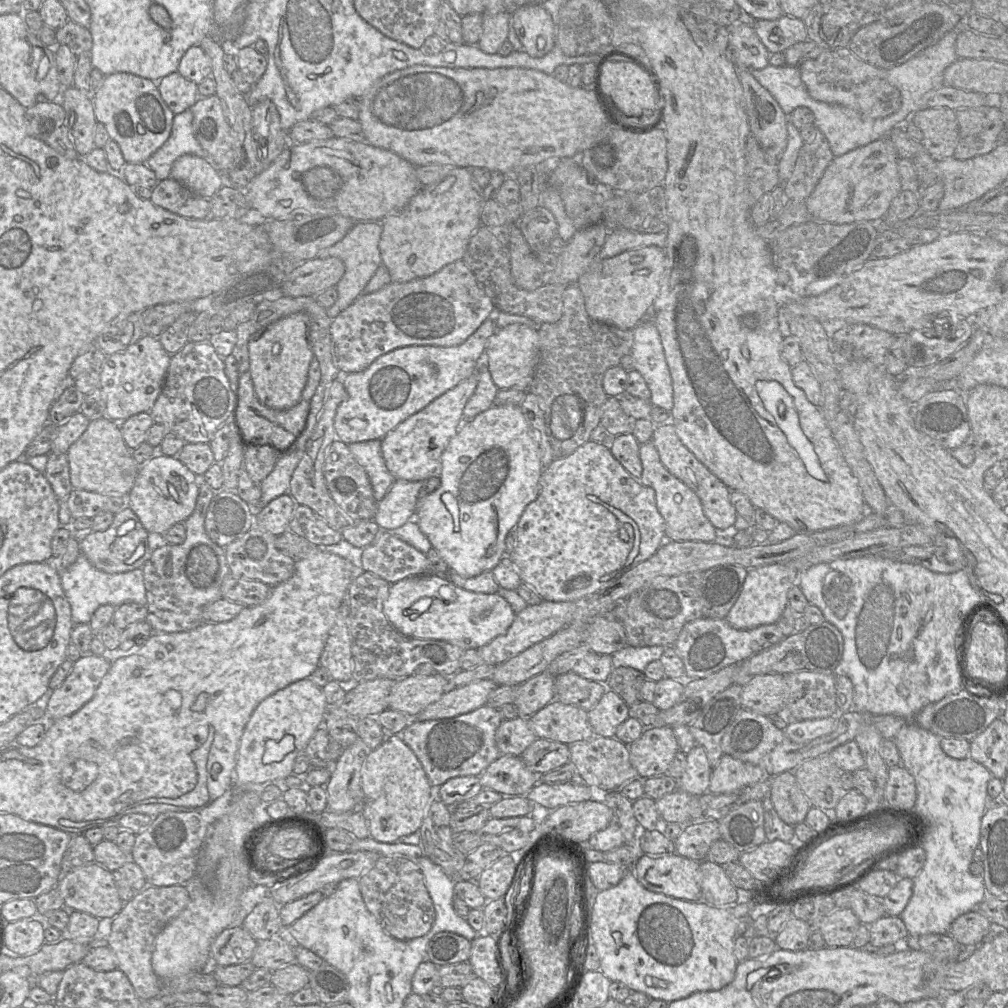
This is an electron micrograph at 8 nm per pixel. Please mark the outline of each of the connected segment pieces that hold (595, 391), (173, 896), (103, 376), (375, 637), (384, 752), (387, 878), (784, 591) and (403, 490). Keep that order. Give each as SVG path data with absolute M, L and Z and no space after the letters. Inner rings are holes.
M576 283L566 287L563 293L563 313L554 323L543 323L536 329L539 333L539 361L533 380L527 391L537 397L544 413L545 430L555 458L573 453L578 447L590 441L591 432L600 425L602 406L608 396L602 381L605 371L617 366L623 356L630 354L634 336L633 329L623 330L592 320L585 309L585 299Z
M186 885L147 886L125 903L112 922L107 946L118 959L118 969L128 977L142 1001L154 999L163 993L163 982L152 968L153 944L158 934L188 906L189 902Z
M144 335L125 350L106 356L98 371L99 389L105 400L105 416L121 423L135 414L150 413L162 391L171 357L158 337L150 335Z
M359 570L359 573L348 587L352 678L356 682L376 678L398 681L412 675L421 664L430 664L435 673L446 677L460 671L460 658L465 651L463 648L448 641L412 638L399 633L383 612L383 603L388 597L391 584L370 572Z
M400 734L387 736L382 744L367 756L361 768L361 788L363 801L359 809L368 822L371 838L383 843L392 843L402 836L416 832L421 827L432 785L417 756Z
M380 857L374 867L358 878L365 906L382 928L398 940L425 935L435 920L435 908L418 865L405 857Z
M775 563L748 570L741 593L725 620L736 629L753 629L776 623L788 607L788 592L797 585L799 572L786 563Z
M399 479L394 481L386 495L378 502L374 521L381 530L399 528L413 519L423 482L405 482Z

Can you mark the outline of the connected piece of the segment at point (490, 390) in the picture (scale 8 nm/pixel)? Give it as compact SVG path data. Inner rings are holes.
M481 363L478 370L478 384L467 401L463 410L463 420L471 420L478 414L486 411L494 405L494 399L498 392L497 386L494 384L488 367L485 363Z

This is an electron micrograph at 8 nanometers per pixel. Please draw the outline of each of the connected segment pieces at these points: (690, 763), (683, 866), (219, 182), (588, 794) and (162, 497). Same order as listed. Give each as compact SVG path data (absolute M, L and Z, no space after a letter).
M702 746L695 747L686 753L686 767L677 780L677 790L700 796L708 791L711 767Z
M676 853L642 855L633 864L641 885L669 897L698 901L701 898L700 862Z
M192 154L174 161L170 177L204 198L211 198L225 184L223 175L206 159Z
M567 781L561 783L539 782L525 795L536 805L556 809L572 803L583 801L602 801L608 791L591 787L583 782Z
M159 456L140 465L132 489L128 493L129 508L148 533L164 535L178 522L184 522L194 511L198 497L197 476L176 456Z

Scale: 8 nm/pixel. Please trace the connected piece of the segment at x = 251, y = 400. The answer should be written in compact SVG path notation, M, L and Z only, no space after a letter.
M318 360L310 363L308 380L303 389L300 401L290 409L276 410L262 404L257 398L250 373L242 373L239 376L237 389L237 406L235 410L235 422L240 430L242 439L248 444L269 444L280 453L285 453L295 443L306 426L310 401L319 385L321 369Z

